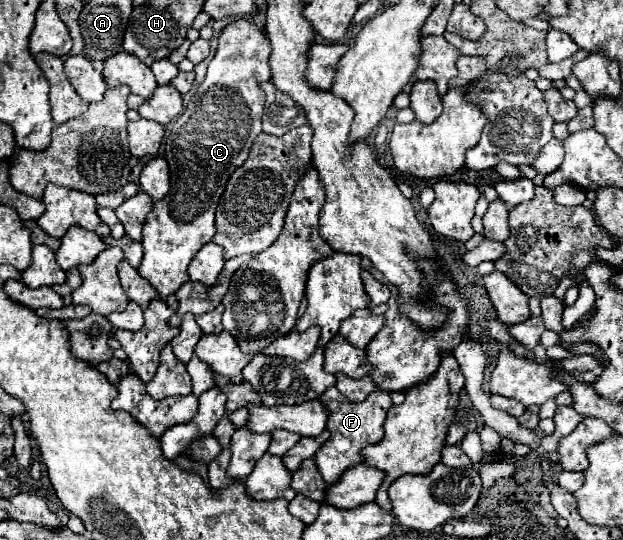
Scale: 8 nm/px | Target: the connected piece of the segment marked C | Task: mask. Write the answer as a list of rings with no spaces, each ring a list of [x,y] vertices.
[[[236,20],[228,24],[218,36],[216,54],[208,64],[208,74],[204,82],[198,86],[194,94],[194,104],[186,104],[184,112],[176,118],[168,134],[168,140],[164,142],[166,162],[170,166],[170,190],[168,196],[164,196],[154,204],[154,210],[146,218],[144,238],[142,238],[144,258],[138,268],[140,276],[144,276],[158,290],[160,298],[168,298],[184,282],[188,282],[186,268],[190,260],[216,234],[214,212],[226,188],[228,176],[240,164],[244,164],[254,138],[262,132],[260,120],[264,112],[264,90],[260,88],[260,84],[272,78],[268,58],[270,58],[270,40],[262,30],[252,26],[248,20]]]

